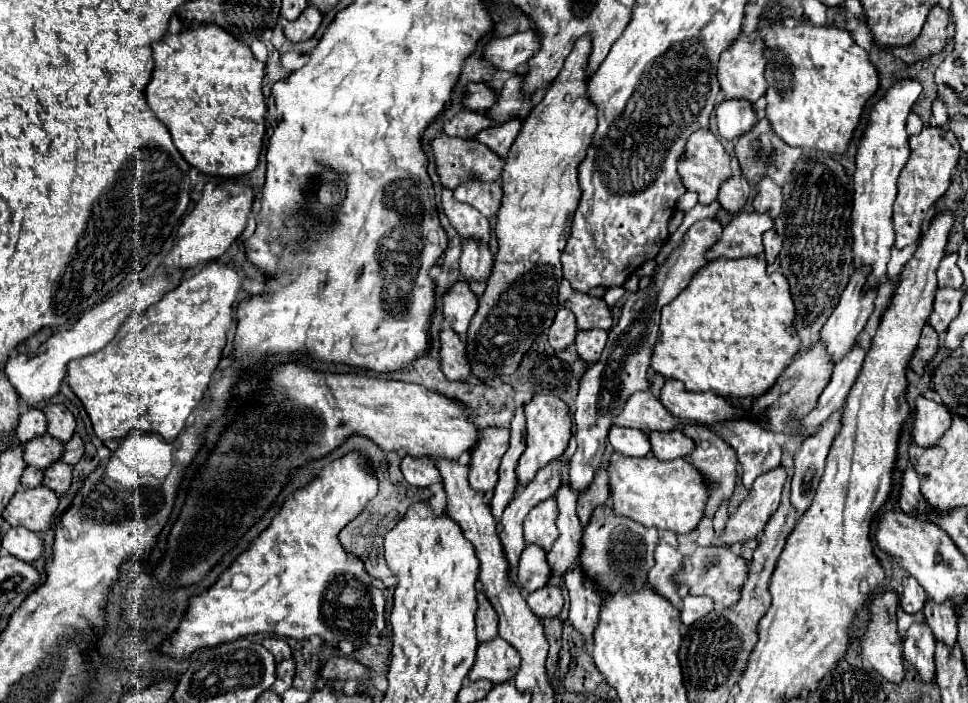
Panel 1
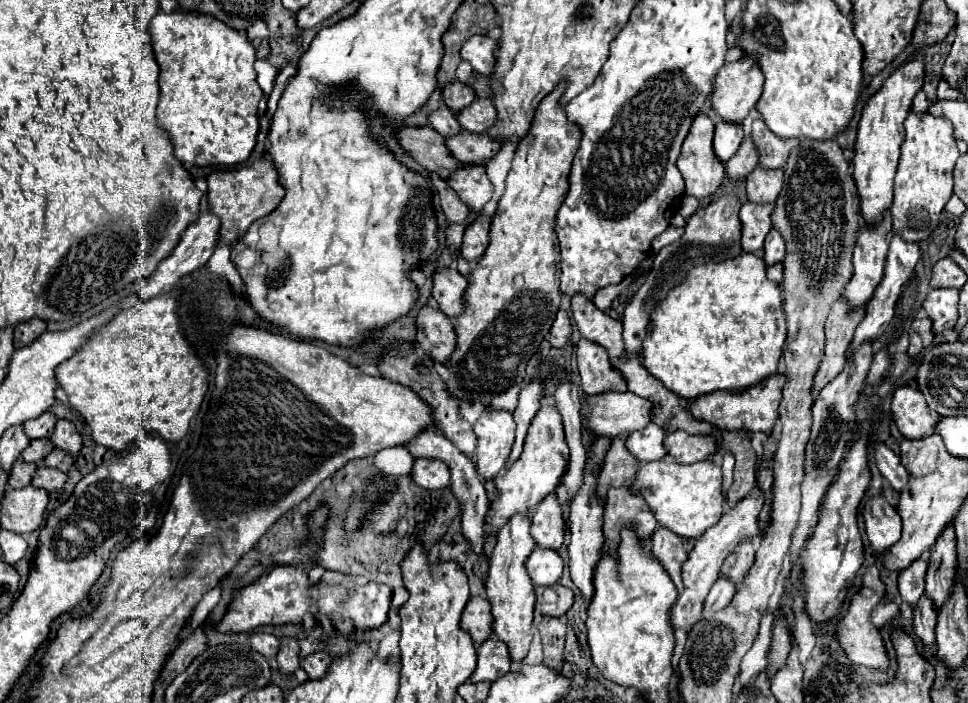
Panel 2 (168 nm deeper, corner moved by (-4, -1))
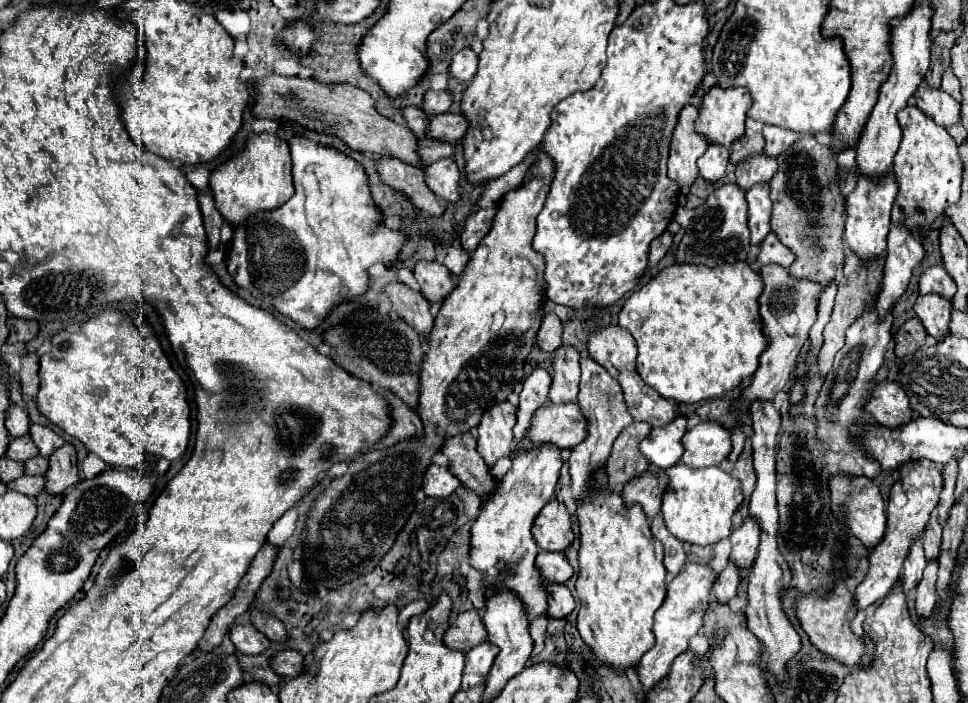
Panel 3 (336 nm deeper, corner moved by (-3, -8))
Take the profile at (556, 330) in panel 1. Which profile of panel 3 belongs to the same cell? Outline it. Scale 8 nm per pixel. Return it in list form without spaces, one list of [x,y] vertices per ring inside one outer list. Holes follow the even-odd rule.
[[[547,313],[543,317],[543,325],[537,333],[537,345],[549,353],[557,351],[561,345],[561,331],[563,331],[561,319],[555,313]]]

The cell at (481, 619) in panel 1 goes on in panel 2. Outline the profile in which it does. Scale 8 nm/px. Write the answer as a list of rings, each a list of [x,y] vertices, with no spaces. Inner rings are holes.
[[[476,596],[470,598],[462,618],[460,618],[460,626],[466,628],[466,632],[472,636],[472,640],[476,644],[482,644],[484,640],[488,640],[492,636],[492,614],[490,614],[490,604],[486,598]]]

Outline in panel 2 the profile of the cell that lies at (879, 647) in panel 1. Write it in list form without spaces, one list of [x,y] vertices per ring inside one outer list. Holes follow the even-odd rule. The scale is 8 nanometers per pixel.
[[[870,566],[864,576],[862,576],[862,588],[852,596],[850,606],[844,614],[844,618],[840,618],[840,622],[836,624],[836,640],[840,642],[840,646],[844,648],[846,656],[854,662],[854,664],[862,664],[868,668],[888,668],[888,654],[882,642],[882,636],[878,632],[878,628],[870,622],[870,612],[880,604],[884,596],[884,584],[880,580],[880,572],[876,566]]]

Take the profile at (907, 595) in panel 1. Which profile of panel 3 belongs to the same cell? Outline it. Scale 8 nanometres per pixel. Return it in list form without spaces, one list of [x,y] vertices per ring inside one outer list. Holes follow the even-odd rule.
[[[917,539],[915,547],[911,547],[907,559],[905,559],[905,567],[903,567],[903,591],[911,593],[915,591],[915,587],[919,585],[921,577],[923,577],[923,569],[925,569],[927,561],[925,561],[925,553],[923,553],[923,545]]]

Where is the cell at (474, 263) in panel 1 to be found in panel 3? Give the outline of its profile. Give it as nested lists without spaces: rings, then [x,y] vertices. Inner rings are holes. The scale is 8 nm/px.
[[[479,209],[477,213],[471,213],[465,221],[465,229],[459,237],[461,247],[465,251],[475,251],[477,245],[481,243],[481,239],[487,235],[487,231],[491,229],[491,221],[493,221],[495,209]]]

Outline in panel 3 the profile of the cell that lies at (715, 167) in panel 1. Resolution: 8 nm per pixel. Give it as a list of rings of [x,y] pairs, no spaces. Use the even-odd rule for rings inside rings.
[[[693,105],[683,107],[679,115],[679,123],[675,127],[675,135],[671,141],[669,155],[669,177],[677,181],[679,187],[691,187],[699,177],[697,159],[707,151],[709,141],[695,129],[695,121],[699,111]]]

